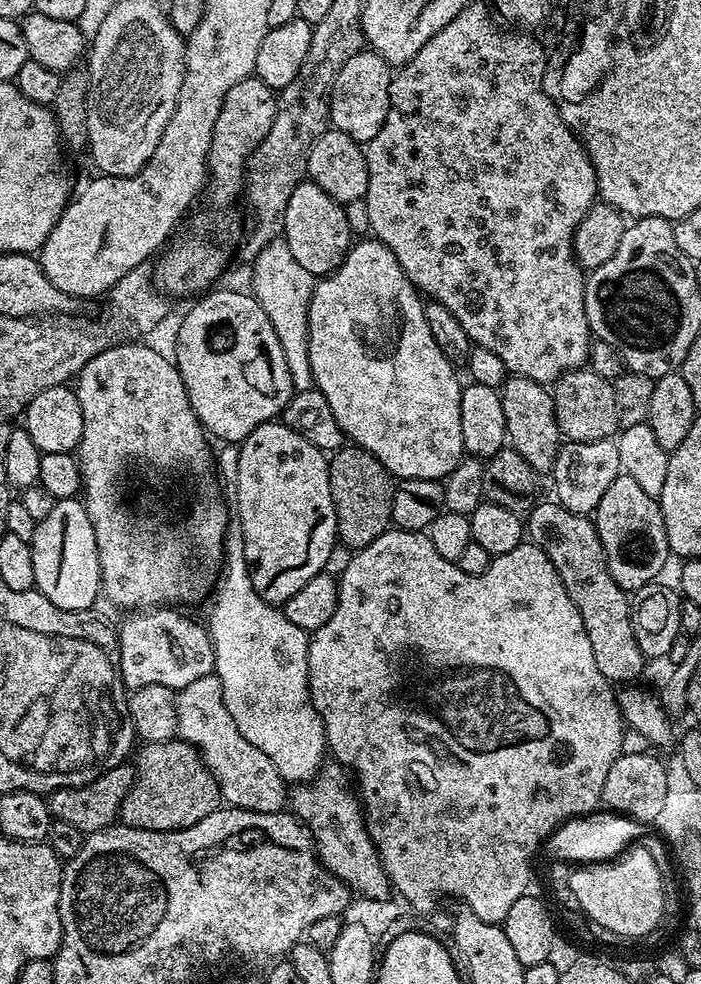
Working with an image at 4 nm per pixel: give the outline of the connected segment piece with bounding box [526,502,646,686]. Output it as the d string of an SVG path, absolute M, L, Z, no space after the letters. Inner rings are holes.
M559 502L551 503L532 505L532 511L526 516L527 539L541 548L550 562L554 562L554 570L558 570L566 586L566 594L570 594L570 602L578 606L598 670L602 670L604 677L616 686L639 681L636 679L644 672L646 657L638 646L638 638L634 638L630 596L608 572L606 554L595 523L588 516L566 510Z

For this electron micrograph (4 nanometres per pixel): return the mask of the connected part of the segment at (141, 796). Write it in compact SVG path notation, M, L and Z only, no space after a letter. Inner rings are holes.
M173 738L145 743L140 757L134 760L136 781L120 807L119 823L127 828L155 832L173 832L194 822L202 822L221 803L220 787L192 744Z

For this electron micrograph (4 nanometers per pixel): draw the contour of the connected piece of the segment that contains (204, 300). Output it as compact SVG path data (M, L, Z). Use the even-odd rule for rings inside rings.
M228 288L222 289L221 292L216 291L209 291L207 294L201 295L195 302L189 303L192 305L189 306L188 313L181 318L180 329L176 332L176 356L174 355L174 363L180 372L182 382L186 386L186 394L190 398L190 406L194 406L194 414L199 418L205 433L212 438L217 436L220 440L242 442L255 428L275 421L283 413L286 402L290 402L294 389L290 378L290 370L286 366L286 354L282 354L282 342L278 342L278 334L274 334L274 326L270 326L270 318L266 318L266 310L262 310L262 306L256 300L256 297L247 291L244 291L245 293L231 292Z

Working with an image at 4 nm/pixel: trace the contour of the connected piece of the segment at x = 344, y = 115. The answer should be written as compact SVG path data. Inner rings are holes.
M362 50L354 54L354 58L346 58L342 66L337 70L336 76L332 80L332 90L328 93L328 119L331 127L339 130L342 134L350 134L356 143L366 146L382 130L382 122L386 122L386 114L390 108L390 86L394 72L387 60L384 60L371 50Z

